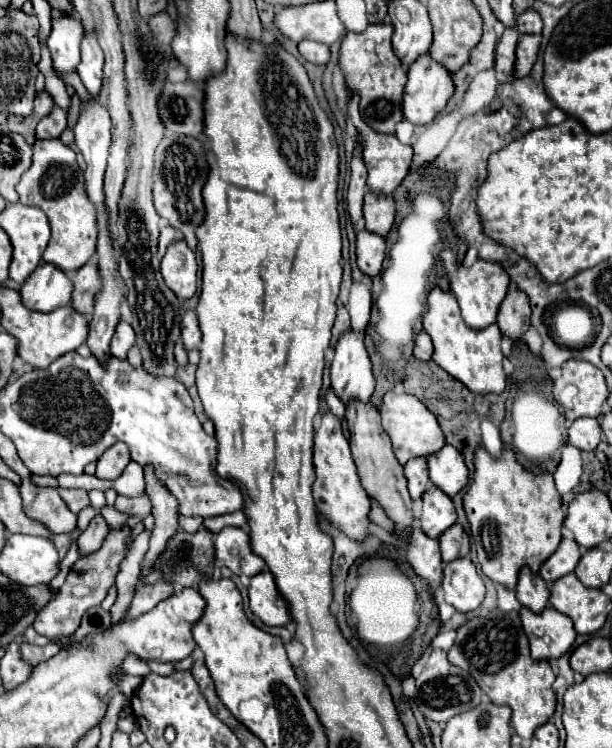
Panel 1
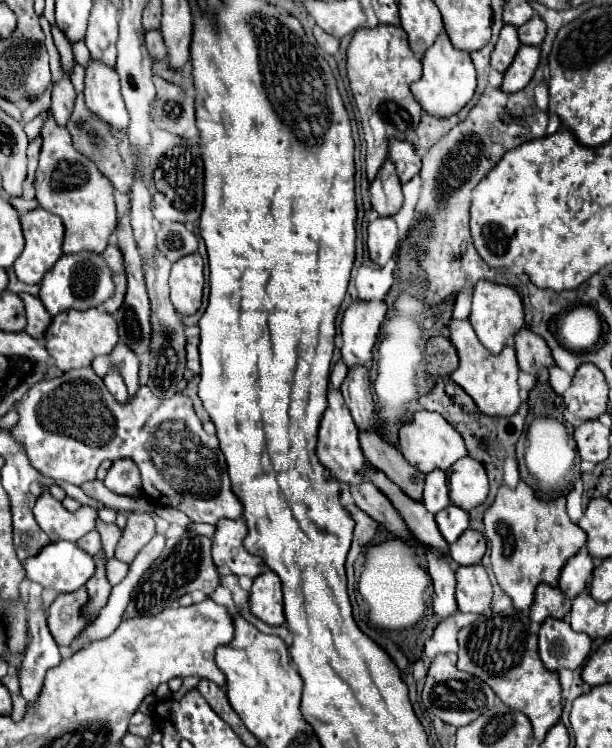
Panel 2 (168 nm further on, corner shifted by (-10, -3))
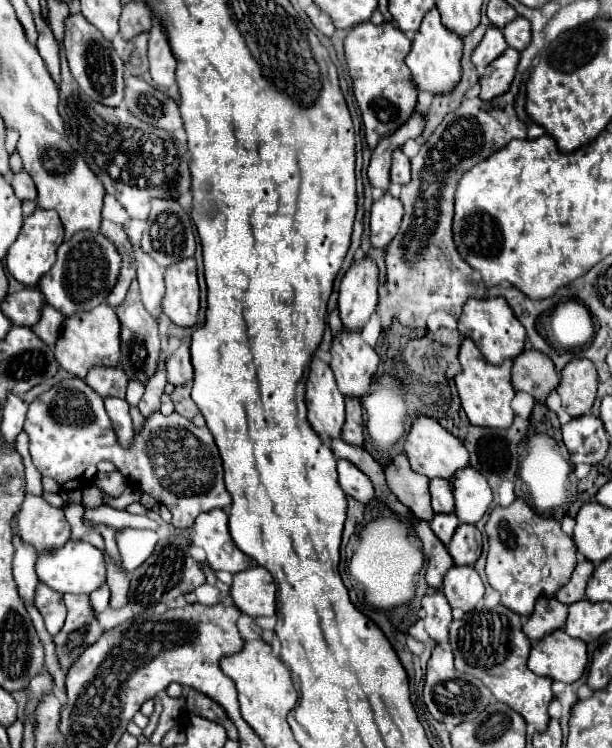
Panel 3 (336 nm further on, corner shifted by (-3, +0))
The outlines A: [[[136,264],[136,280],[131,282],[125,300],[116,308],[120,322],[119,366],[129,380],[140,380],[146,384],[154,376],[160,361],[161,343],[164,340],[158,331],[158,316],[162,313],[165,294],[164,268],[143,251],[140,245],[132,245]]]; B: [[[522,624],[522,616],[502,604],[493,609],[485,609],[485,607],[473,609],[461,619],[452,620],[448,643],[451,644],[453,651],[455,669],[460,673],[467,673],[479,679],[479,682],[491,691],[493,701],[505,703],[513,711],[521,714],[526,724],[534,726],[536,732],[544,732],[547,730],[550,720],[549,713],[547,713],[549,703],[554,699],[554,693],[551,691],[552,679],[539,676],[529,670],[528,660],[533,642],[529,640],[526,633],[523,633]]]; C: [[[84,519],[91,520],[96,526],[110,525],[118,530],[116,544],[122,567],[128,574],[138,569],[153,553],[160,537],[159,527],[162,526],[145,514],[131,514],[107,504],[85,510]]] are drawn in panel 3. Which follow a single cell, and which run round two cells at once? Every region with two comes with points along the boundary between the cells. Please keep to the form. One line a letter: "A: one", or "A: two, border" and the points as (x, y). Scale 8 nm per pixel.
A: two, border (135, 280), (138, 284), (143, 306), (157, 318)
B: one
C: two, border (118, 530), (123, 527), (142, 527), (158, 532)

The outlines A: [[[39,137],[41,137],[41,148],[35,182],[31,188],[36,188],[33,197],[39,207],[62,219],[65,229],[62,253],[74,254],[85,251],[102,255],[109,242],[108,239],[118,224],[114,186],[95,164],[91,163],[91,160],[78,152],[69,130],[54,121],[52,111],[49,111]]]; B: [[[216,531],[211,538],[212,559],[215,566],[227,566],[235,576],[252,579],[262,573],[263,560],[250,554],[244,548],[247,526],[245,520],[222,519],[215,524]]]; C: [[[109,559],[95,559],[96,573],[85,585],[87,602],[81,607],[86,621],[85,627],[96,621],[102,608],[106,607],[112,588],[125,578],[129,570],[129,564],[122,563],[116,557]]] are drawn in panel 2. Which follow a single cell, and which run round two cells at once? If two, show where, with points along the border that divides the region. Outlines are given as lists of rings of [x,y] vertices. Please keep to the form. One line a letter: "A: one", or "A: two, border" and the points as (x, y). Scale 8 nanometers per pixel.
A: one
B: one
C: two, border (105, 561), (105, 577), (112, 587)

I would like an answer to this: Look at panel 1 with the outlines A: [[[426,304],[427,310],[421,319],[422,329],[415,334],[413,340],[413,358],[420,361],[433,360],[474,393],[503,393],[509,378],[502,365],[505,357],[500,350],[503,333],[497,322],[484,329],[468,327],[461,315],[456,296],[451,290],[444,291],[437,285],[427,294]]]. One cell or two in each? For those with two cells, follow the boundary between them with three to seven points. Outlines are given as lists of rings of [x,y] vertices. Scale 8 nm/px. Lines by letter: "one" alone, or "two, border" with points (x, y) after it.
A: two, border (421, 329), (431, 340), (431, 359)

